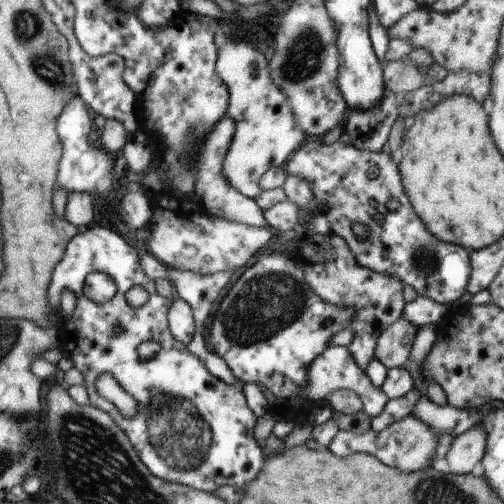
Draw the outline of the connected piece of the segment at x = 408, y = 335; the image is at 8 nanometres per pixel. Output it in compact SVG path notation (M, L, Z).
M402 314L376 338L373 356L387 369L405 367L415 330Z

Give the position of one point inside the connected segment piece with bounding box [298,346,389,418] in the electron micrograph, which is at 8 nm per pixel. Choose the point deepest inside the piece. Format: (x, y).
(334, 369)

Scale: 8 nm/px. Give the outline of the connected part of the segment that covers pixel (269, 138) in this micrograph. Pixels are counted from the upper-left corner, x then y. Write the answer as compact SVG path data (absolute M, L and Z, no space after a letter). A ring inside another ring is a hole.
M228 36L226 44L217 52L215 70L221 74L221 82L224 85L229 84L226 86L229 90L229 118L235 122L230 146L223 156L221 174L231 188L243 194L245 198L254 199L262 191L257 186L261 176L271 167L283 166L285 160L301 147L301 142L305 140L305 133L293 120L293 113L285 93L273 84L272 77L268 73L268 61L263 58L261 52L257 52L256 48L249 44L249 41L237 41L233 36Z

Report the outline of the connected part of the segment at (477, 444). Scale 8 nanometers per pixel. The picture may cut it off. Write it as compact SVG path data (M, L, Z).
M475 425L451 440L444 458L447 463L445 471L451 474L470 473L473 466L480 462L483 452L485 452L485 432Z

